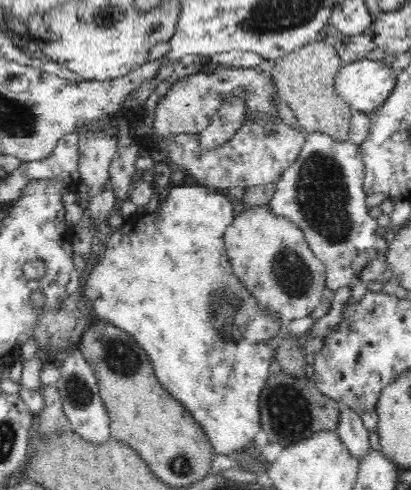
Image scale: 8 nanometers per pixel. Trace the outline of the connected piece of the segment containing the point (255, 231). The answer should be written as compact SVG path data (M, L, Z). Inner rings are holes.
M269 203L245 209L244 214L236 212L225 231L234 275L283 322L310 316L325 297L328 272L306 241L306 232L294 220L274 212Z

